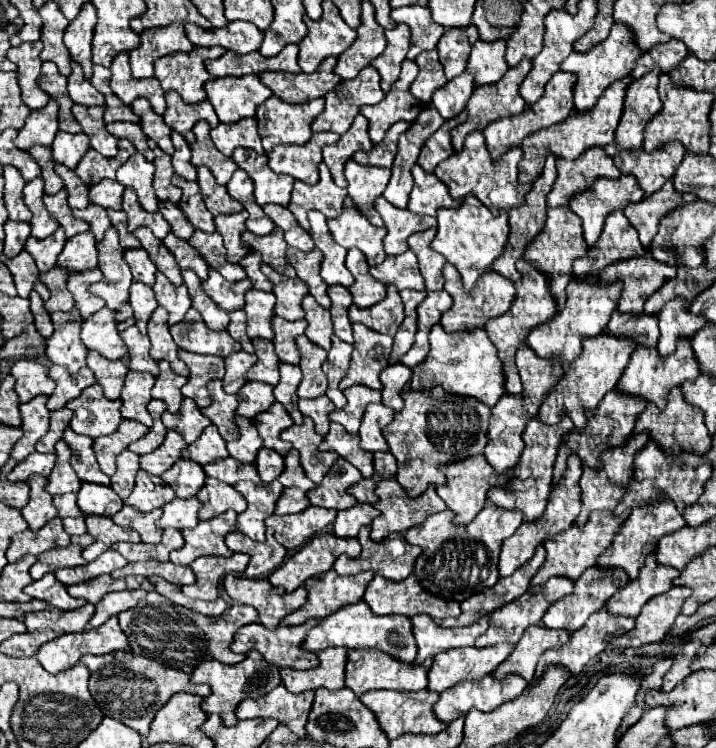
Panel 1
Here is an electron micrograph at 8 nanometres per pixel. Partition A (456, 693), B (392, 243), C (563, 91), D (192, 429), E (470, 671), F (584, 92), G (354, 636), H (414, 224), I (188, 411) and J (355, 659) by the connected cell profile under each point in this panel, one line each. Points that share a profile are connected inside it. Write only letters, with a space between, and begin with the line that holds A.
A
B H
C
D I
E
F
G
J

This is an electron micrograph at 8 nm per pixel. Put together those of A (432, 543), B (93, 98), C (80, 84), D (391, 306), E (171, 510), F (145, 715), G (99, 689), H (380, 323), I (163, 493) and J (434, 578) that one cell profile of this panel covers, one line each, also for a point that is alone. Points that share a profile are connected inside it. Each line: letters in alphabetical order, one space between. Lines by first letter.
A J
B C
D H
E
F G
I

